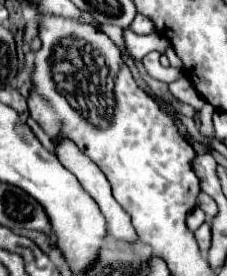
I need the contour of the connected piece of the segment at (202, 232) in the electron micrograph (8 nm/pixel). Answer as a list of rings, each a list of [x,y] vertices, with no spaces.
[[[203,222],[197,230],[195,230],[195,238],[197,238],[197,244],[201,248],[201,252],[205,254],[211,246],[211,224],[209,222]]]

